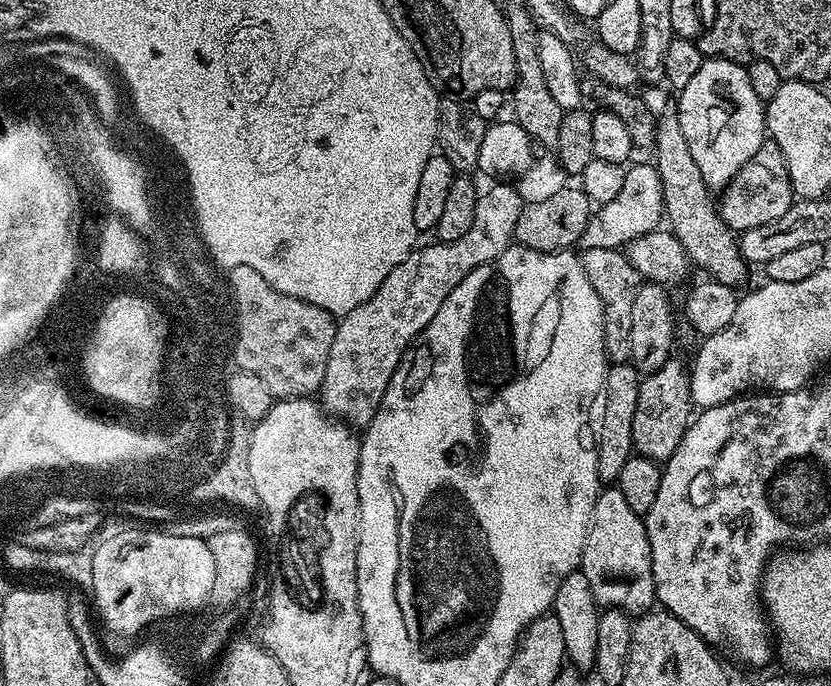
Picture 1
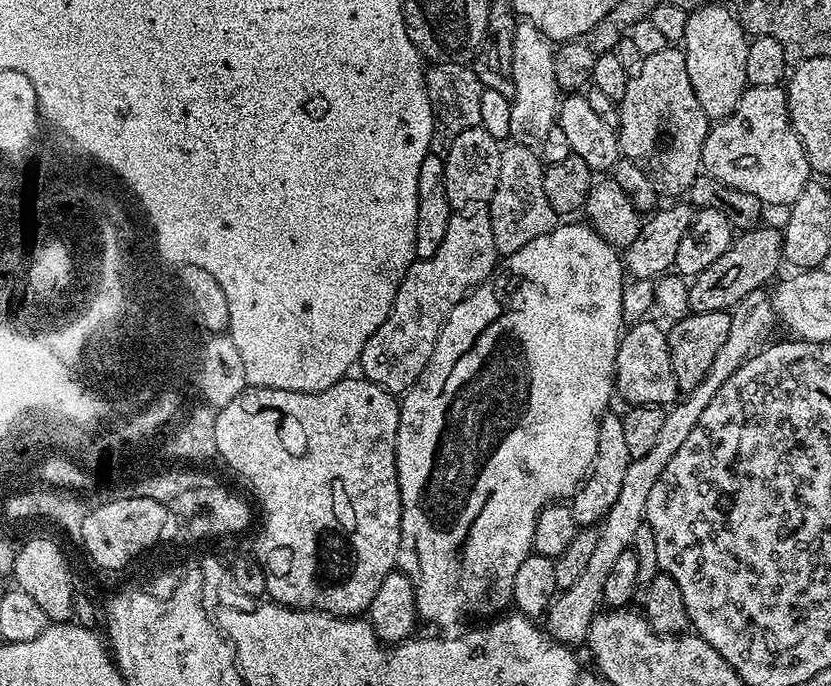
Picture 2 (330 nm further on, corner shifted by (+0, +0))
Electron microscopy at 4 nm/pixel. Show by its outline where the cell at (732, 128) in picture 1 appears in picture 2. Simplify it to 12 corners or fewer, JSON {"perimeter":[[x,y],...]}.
{"perimeter":[[688,13],[686,74],[709,121],[745,88],[748,41],[737,13]]}

